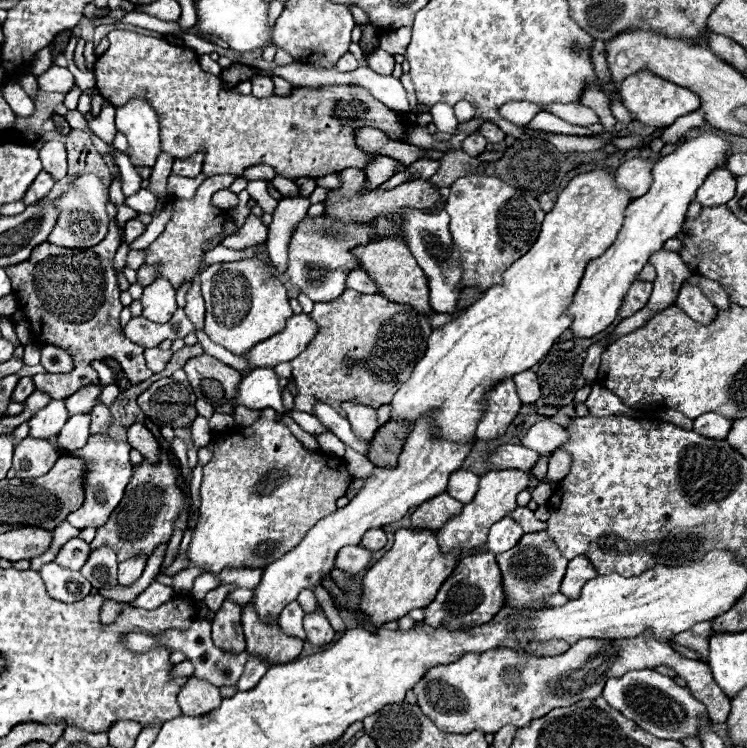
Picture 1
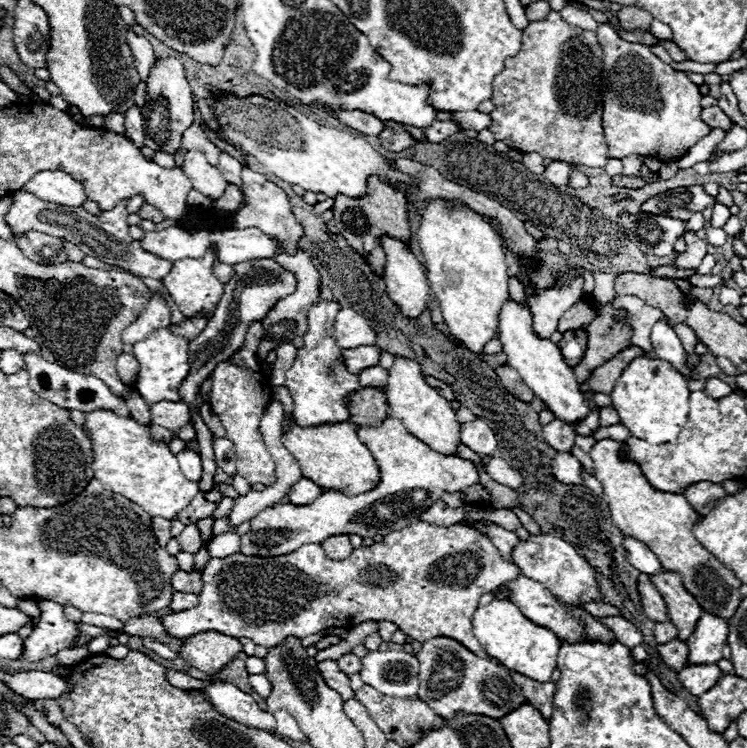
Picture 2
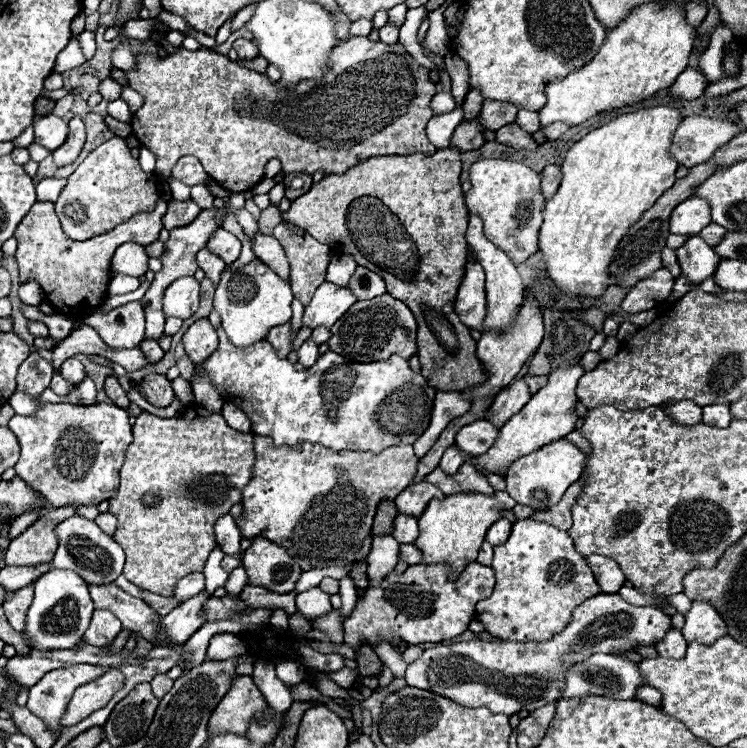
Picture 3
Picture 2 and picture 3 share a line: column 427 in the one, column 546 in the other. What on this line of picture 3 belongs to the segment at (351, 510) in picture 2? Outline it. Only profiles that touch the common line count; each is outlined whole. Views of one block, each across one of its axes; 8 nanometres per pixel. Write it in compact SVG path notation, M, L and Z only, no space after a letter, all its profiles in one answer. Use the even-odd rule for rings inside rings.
M566 438L554 440L542 446L540 450L514 460L514 464L508 468L504 476L508 484L506 490L518 504L530 506L532 510L548 510L550 506L558 504L566 488L582 476L586 462L588 462L588 456L580 448L576 448L572 442L568 442Z

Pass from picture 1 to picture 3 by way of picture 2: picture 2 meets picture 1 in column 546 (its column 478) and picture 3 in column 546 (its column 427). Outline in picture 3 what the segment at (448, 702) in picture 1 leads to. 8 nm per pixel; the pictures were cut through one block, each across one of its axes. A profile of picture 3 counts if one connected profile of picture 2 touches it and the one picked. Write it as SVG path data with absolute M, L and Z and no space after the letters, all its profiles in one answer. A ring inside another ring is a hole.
M598 594L594 598L588 598L584 604L580 604L574 614L572 622L564 628L564 632L556 634L548 642L510 642L510 640L468 640L468 642L458 642L458 644L448 644L448 646L434 646L424 650L424 654L408 664L406 670L406 682L408 686L420 688L420 690L430 690L440 696L446 696L450 700L456 700L458 704L464 704L468 708L488 708L490 712L500 712L506 716L512 716L520 710L536 710L542 708L548 702L558 700L558 692L562 686L564 670L570 664L578 664L580 660L586 660L592 656L592 652L628 652L634 650L636 644L652 646L668 628L672 626L670 616L666 616L660 608L654 606L634 606L628 604L620 594Z

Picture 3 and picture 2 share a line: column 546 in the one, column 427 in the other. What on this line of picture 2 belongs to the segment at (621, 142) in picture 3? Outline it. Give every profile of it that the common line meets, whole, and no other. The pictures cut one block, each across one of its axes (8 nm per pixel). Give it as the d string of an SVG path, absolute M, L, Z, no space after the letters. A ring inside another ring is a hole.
M434 198L424 204L416 238L424 256L424 268L426 268L424 272L430 284L430 292L434 300L440 304L450 336L460 340L472 352L482 354L484 344L496 338L498 314L502 304L508 300L508 268L506 268L506 254L504 254L500 236L490 226L490 222L482 218L482 214L476 214L466 204L456 200L446 200L446 198Z

